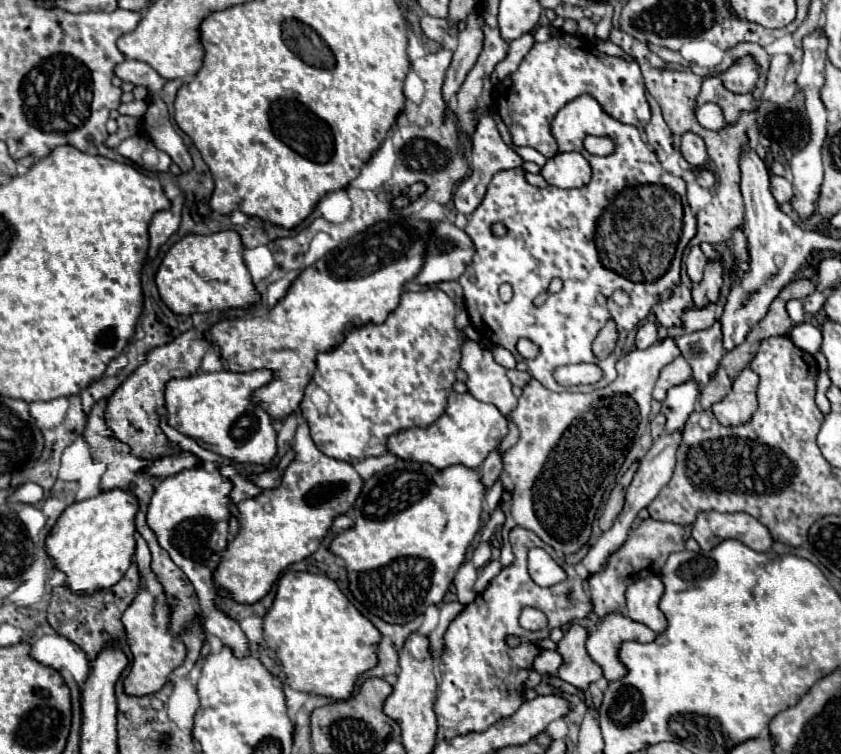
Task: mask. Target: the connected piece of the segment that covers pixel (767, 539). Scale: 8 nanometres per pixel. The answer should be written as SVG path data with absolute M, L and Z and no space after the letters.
M700 512L692 524L692 538L702 550L718 546L726 538L740 540L756 552L770 552L772 534L750 514L722 514L722 512Z

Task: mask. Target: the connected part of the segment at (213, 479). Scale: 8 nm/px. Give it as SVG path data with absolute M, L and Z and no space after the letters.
M194 468L194 470L182 470L174 476L168 476L160 480L150 506L148 506L148 524L158 536L160 546L170 554L176 566L180 566L188 580L192 582L196 596L200 600L200 618L204 624L204 630L208 634L214 634L222 640L222 644L234 648L238 656L242 652L248 652L250 644L240 630L238 622L232 620L224 610L218 610L216 598L218 598L218 586L214 582L214 570L220 562L220 552L226 550L228 544L228 518L230 518L230 490L232 484L228 478L220 474L220 470L206 470L206 468Z

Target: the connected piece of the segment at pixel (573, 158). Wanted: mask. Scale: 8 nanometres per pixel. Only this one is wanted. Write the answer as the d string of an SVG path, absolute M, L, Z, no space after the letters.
M566 152L550 158L540 174L558 188L582 188L590 182L592 168L580 152Z

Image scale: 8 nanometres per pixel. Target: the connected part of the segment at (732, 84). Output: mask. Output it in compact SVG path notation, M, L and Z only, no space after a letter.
M752 56L738 58L726 72L722 72L722 84L734 94L748 94L756 88L760 68Z

